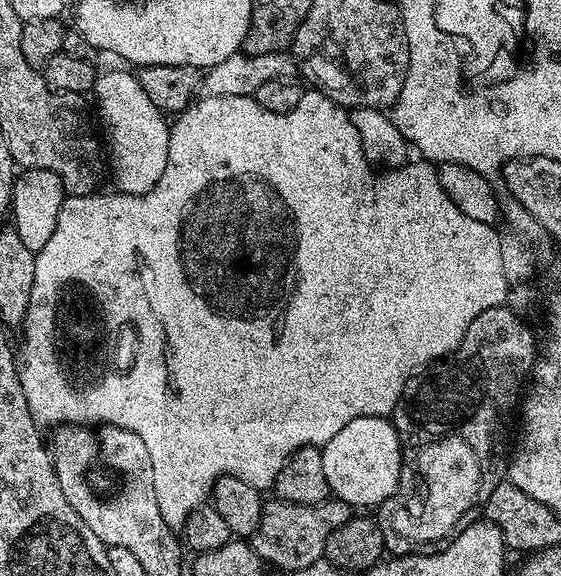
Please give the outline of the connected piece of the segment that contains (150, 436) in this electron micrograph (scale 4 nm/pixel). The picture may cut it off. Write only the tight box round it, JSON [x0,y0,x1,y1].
[18,96,510,524]

